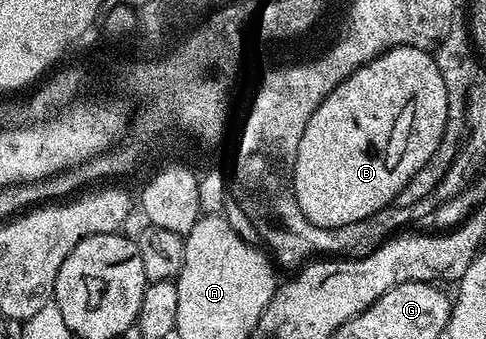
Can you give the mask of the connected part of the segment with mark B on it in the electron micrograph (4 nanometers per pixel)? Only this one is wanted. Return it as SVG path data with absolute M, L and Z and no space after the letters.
M415 46L389 47L355 72L351 72L351 76L347 76L347 80L343 80L337 85L325 97L323 104L319 104L319 108L315 108L315 112L311 112L311 120L307 120L307 128L303 128L303 140L299 140L299 152L295 156L295 164L291 169L293 196L297 199L301 215L307 220L311 220L311 224L334 230L340 226L355 224L359 220L372 218L373 214L379 212L383 207L394 205L399 192L403 192L405 185L420 175L421 169L427 164L427 160L431 160L431 156L435 156L435 148L439 148L446 128L447 84L443 84L443 76L437 67L436 57L428 49Z

